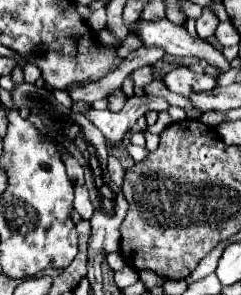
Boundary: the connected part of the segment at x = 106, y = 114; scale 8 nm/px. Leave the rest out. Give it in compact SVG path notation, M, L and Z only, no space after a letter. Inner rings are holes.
M143 94L141 98L139 96L129 98L121 112L89 110L85 116L103 132L109 148L119 148L129 140L129 134L137 123L137 118L149 110L157 110L157 112L166 110L173 122L180 122L187 118L184 110L171 106L163 98L157 98L151 94Z

